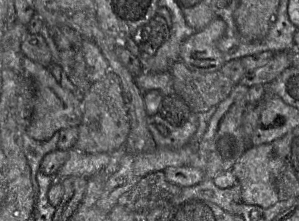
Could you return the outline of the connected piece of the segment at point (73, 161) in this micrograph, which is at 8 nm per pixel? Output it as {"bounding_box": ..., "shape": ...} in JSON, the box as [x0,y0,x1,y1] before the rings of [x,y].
{"bounding_box":[54,148,110,181],"shape":[[[73,148],[69,149],[67,152],[67,160],[54,177],[56,180],[61,181],[70,176],[89,179],[93,175],[102,172],[108,165],[110,159],[110,154],[104,152],[87,154]]]}

